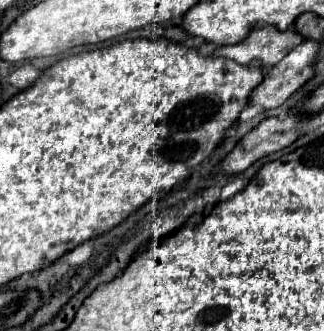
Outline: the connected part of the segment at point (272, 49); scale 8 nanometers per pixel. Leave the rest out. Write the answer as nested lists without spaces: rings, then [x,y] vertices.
[[[263,27],[255,29],[251,37],[247,37],[241,43],[235,45],[223,45],[213,55],[221,55],[227,59],[233,59],[237,63],[251,63],[253,59],[263,61],[265,67],[273,67],[279,63],[291,49],[303,43],[303,35],[299,35],[293,29],[279,31],[277,27]]]

